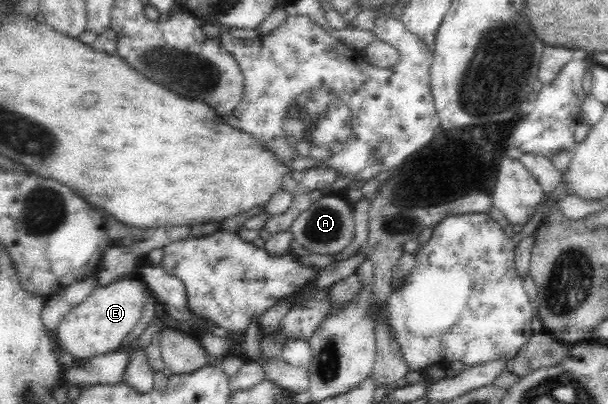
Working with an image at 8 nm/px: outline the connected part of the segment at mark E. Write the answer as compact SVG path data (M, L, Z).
M122 279L110 285L98 286L77 307L64 315L56 329L59 343L76 359L88 359L94 355L116 350L120 342L140 321L143 302L150 293L140 279Z

